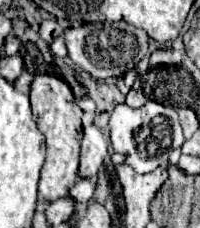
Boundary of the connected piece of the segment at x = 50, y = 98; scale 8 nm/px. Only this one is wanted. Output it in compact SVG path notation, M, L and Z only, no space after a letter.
M35 76L30 87L29 99L33 108L33 118L37 122L37 128L43 132L47 140L47 158L45 166L41 170L39 180L39 196L53 202L59 198L65 198L71 190L71 186L77 180L77 168L79 168L79 157L81 139L83 136L81 108L77 106L71 88L67 82L63 82L57 76Z

